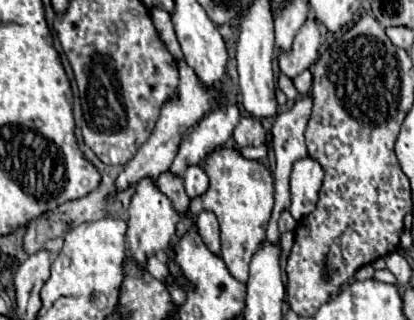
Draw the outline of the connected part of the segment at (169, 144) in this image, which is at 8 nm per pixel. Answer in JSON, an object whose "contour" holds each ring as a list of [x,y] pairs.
{"contour":[[[183,60],[179,62],[179,88],[177,88],[177,92],[179,92],[179,96],[177,96],[175,100],[165,102],[165,106],[163,106],[163,110],[161,110],[161,116],[159,116],[159,120],[157,120],[157,124],[155,124],[155,130],[153,130],[153,134],[149,136],[149,140],[137,150],[137,154],[133,156],[133,160],[129,160],[129,162],[125,164],[123,172],[117,176],[117,180],[115,180],[115,190],[113,190],[111,196],[117,196],[119,192],[125,192],[129,186],[135,186],[135,184],[137,184],[139,180],[143,180],[143,178],[149,178],[149,180],[153,180],[153,182],[157,184],[159,176],[161,176],[163,172],[167,172],[169,166],[173,164],[173,158],[175,158],[175,154],[177,154],[177,148],[179,148],[179,142],[181,142],[183,134],[185,134],[197,120],[201,120],[201,116],[203,116],[205,112],[211,110],[211,106],[213,106],[213,102],[215,102],[215,98],[217,98],[217,88],[211,88],[211,90],[203,88],[201,82],[197,80],[195,72],[193,72]]]}

